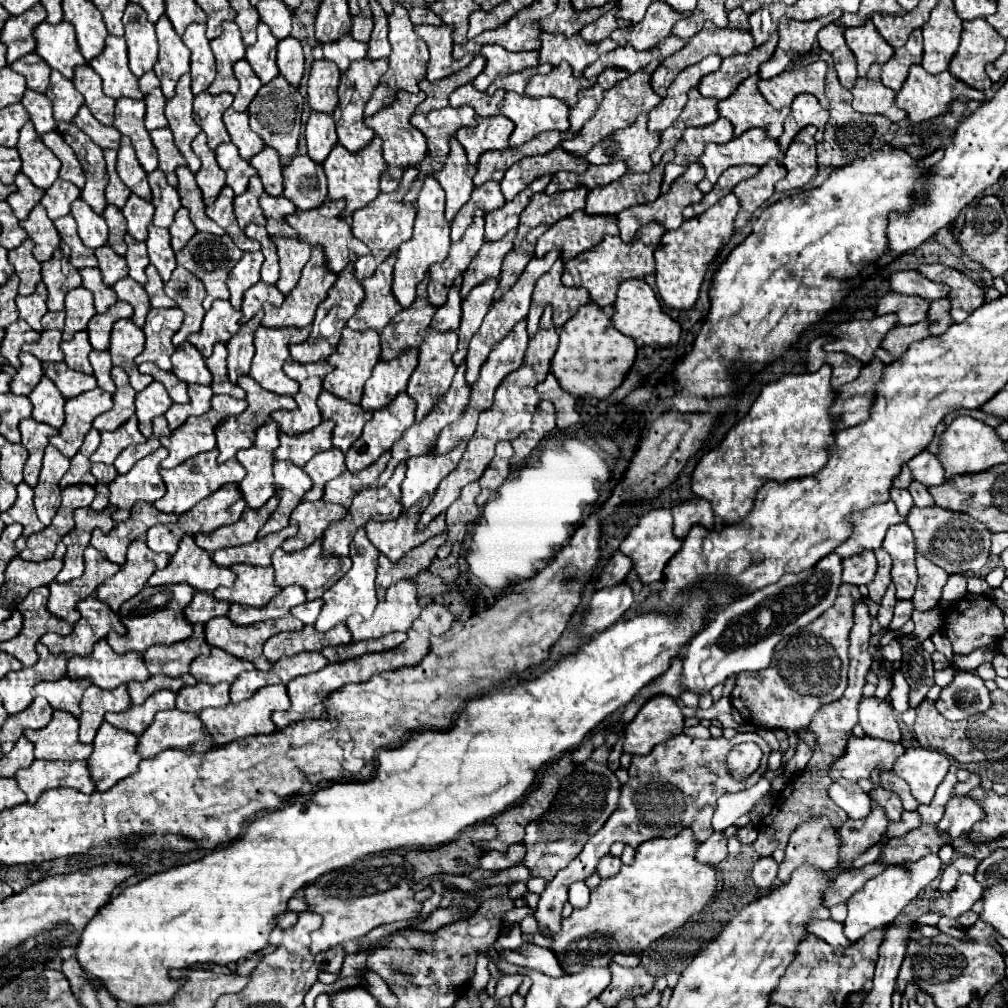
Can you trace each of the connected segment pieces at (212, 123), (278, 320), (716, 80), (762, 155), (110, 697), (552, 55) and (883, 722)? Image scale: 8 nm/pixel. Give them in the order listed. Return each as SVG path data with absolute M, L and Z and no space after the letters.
M203 92L195 96L193 102L193 112L195 112L195 122L203 128L207 134L207 144L211 150L215 150L219 144L229 142L229 132L221 120L223 112L233 104L233 94L221 92L221 94L209 94Z
M317 244L313 246L313 252L311 252L311 258L309 262L305 264L303 272L301 272L301 280L297 282L297 286L287 294L285 302L275 308L271 304L265 304L263 310L265 310L265 316L263 316L263 326L269 326L269 328L281 328L281 326L295 326L295 328L305 328L313 322L313 316L315 316L315 310L317 306L325 300L329 288L335 284L335 272L329 272L329 268L325 268L325 254L323 254L323 248Z
M773 32L773 36L765 44L755 46L749 54L737 54L737 56L725 58L723 64L721 64L721 68L717 72L711 72L711 74L707 74L701 80L699 92L703 96L707 96L707 98L725 100L727 96L731 96L735 92L735 88L745 78L749 78L751 74L759 72L759 66L773 56L778 41L778 33Z
M751 128L743 136L729 140L727 144L707 144L699 162L705 168L705 180L699 184L703 192L709 192L717 178L729 168L737 164L755 164L763 166L769 160L783 160L783 152L777 140L769 138L763 128Z
M121 684L121 688L115 688L113 692L101 692L101 688L89 686L81 698L81 728L79 728L79 738L81 742L93 742L103 716L107 712L123 712L131 706L127 686Z
M541 34L541 56L539 62L549 62L557 66L561 60L567 60L573 68L575 76L581 76L583 70L599 58L599 44L589 44L587 40L577 36L553 36Z
M861 696L859 724L871 738L881 738L889 742L901 740L899 722L897 718L893 718L893 708L889 700L879 700L875 696Z

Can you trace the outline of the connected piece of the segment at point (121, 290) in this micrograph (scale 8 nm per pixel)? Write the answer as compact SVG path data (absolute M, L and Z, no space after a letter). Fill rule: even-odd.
M121 278L119 282L113 284L113 290L117 292L119 300L125 300L129 302L133 308L135 308L135 314L133 314L133 322L143 328L145 324L145 318L147 318L147 312L151 310L151 304L149 304L149 296L145 292L145 288L141 284L137 284L133 278Z

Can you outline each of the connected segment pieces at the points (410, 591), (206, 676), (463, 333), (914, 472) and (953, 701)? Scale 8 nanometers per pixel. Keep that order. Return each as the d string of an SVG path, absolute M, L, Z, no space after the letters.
M401 580L387 588L385 600L375 608L375 614L365 620L361 616L349 616L347 626L353 634L353 640L379 638L389 632L407 632L417 620L421 608L417 598L417 586L413 580Z
M211 648L209 656L197 656L191 664L191 674L197 682L219 684L219 682L233 682L243 670L253 670L255 666L247 660L237 660L237 656L229 656L221 652L221 648Z
M489 278L485 280L485 284L473 288L469 292L469 296L463 300L463 316L461 316L461 326L457 330L459 334L459 348L453 354L453 362L455 366L459 366L465 356L467 356L467 346L469 340L473 338L473 334L479 330L491 302L493 302L493 292L497 288L497 278Z
M929 450L917 454L913 460L907 462L909 470L911 470L911 476L913 480L917 480L919 484L923 484L925 488L931 488L931 486L939 486L945 482L945 470L939 462L939 458L935 454L931 454Z
M957 672L953 682L941 690L937 710L947 720L965 720L977 712L985 712L991 708L989 690L983 680L969 672Z

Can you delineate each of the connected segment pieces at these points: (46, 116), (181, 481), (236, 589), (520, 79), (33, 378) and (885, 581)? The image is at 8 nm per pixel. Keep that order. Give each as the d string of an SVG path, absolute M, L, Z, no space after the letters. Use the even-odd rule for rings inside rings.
M27 90L25 96L23 96L23 100L21 100L21 104L29 112L31 122L35 124L35 130L39 134L47 134L47 132L53 132L55 130L57 122L53 118L53 106L49 104L49 98L45 94Z
M209 450L209 452L203 452L199 456L193 456L193 458L185 460L177 468L161 470L161 476L163 476L163 482L167 486L167 492L153 506L161 512L167 512L167 514L169 512L183 514L183 512L191 510L199 500L203 500L209 494L213 494L215 490L219 490L223 484L241 482L245 478L245 468L241 468L241 464L237 464L235 458L227 460L225 464L217 464L217 450Z
M233 564L231 568L237 574L237 580L231 588L217 588L213 594L219 600L229 600L231 604L247 604L261 608L265 606L275 594L281 592L277 584L273 584L273 568L271 566L247 566L247 564Z
M523 72L517 74L509 74L509 76L501 76L495 80L493 88L503 88L507 92L517 92L517 94L525 94L525 84L527 84L527 76Z
M21 352L19 358L21 358L21 368L11 382L11 392L27 396L37 386L37 382L41 380L43 368L41 368L41 362L33 354Z
M883 548L875 550L875 558L877 558L879 568L877 568L877 574L875 574L873 582L867 588L869 588L869 598L879 604L887 586L891 584L891 558Z

